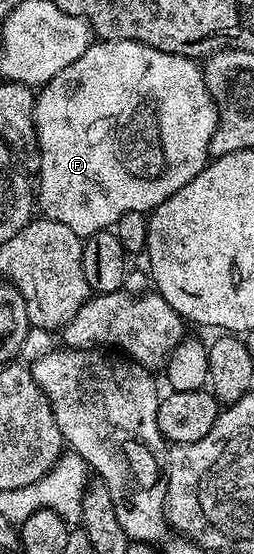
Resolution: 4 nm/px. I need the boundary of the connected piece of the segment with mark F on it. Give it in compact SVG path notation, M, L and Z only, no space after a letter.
M103 39L91 42L90 47L84 49L84 53L80 53L80 57L72 61L72 65L68 65L68 69L60 69L60 73L56 73L52 81L48 81L41 87L34 100L34 128L38 138L40 156L36 172L36 178L38 178L38 183L36 179L37 206L45 218L60 221L60 225L68 225L72 233L83 237L92 236L97 231L107 230L113 223L120 221L124 213L133 211L149 213L164 201L168 201L168 197L172 197L176 189L184 189L184 185L188 185L188 181L192 181L196 173L205 169L211 158L212 133L217 127L218 106L214 104L208 93L201 66L193 58L185 54L173 55L131 39Z

